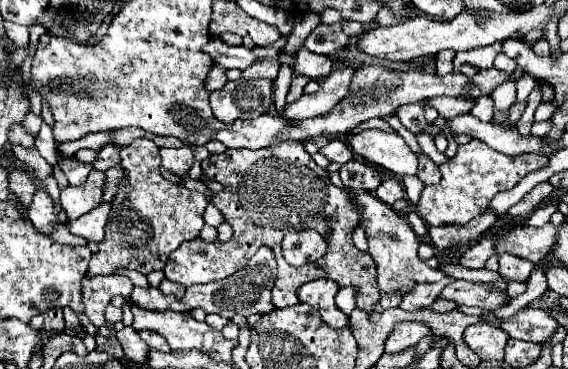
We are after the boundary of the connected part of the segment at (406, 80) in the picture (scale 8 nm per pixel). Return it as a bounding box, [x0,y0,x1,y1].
[277,64,507,142]

